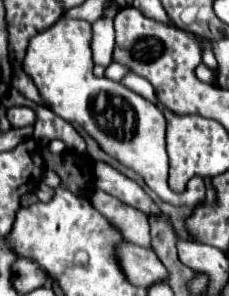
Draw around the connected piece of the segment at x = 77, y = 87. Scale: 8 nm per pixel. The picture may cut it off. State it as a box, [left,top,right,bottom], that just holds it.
[24,18,206,208]

